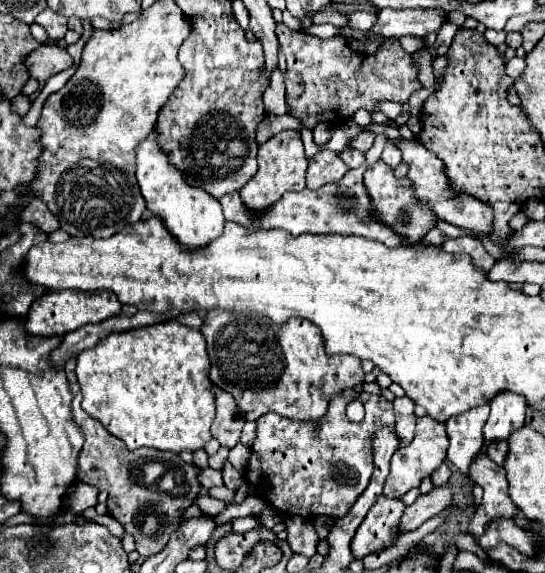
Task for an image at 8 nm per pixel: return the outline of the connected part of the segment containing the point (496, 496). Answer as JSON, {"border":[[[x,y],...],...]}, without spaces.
{"border":[[[476,454],[476,458],[470,464],[468,476],[478,482],[484,488],[484,498],[480,504],[480,510],[470,522],[470,534],[480,536],[486,528],[486,524],[494,518],[516,518],[518,526],[526,526],[528,520],[524,514],[516,508],[516,504],[508,496],[508,480],[502,466],[492,462],[486,454]]]}

